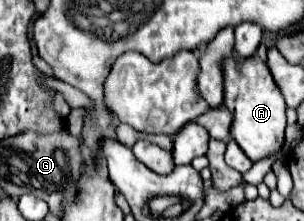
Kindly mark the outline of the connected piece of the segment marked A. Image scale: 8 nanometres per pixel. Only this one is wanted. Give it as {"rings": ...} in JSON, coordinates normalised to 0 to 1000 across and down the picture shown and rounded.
{"rings":[[[740,267],[734,285],[740,339],[740,484],[766,511],[760,620],[780,656],[819,701],[839,738],[852,719],[905,701],[938,647],[938,448],[898,367],[885,303],[852,267]]]}

